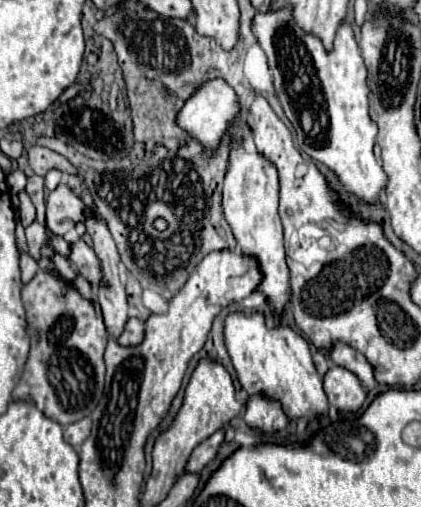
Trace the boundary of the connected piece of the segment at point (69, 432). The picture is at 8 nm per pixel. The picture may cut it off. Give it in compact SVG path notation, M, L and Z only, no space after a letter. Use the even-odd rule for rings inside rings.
M82 418L82 420L74 422L74 424L68 424L68 426L64 428L64 440L66 440L68 444L72 444L74 448L78 448L78 446L88 438L90 426L92 426L90 418Z

